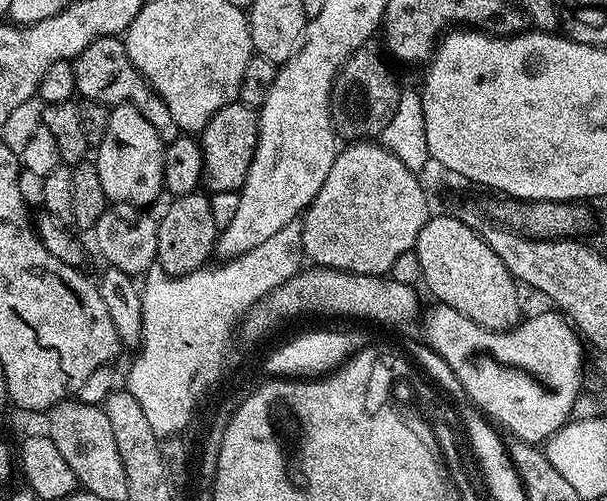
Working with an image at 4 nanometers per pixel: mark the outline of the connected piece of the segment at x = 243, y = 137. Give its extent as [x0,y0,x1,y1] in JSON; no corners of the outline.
[198,103,258,193]

